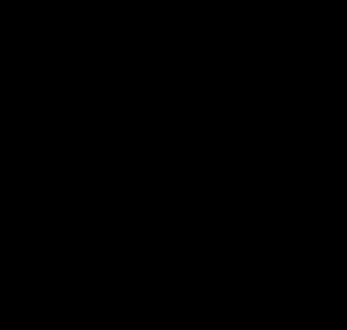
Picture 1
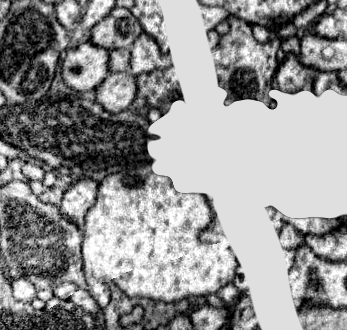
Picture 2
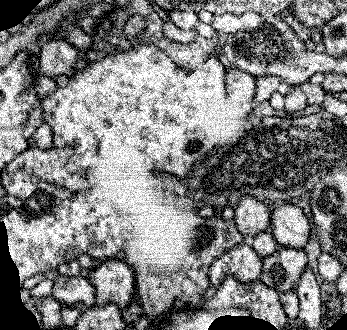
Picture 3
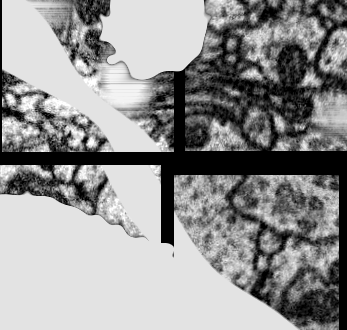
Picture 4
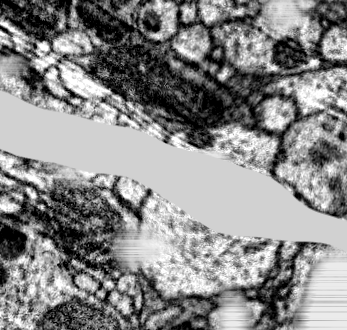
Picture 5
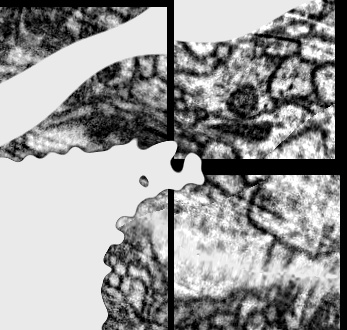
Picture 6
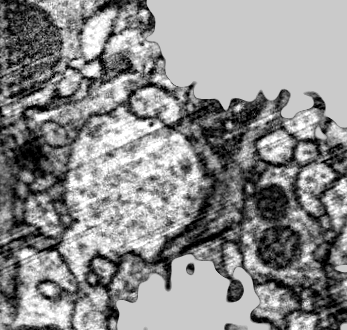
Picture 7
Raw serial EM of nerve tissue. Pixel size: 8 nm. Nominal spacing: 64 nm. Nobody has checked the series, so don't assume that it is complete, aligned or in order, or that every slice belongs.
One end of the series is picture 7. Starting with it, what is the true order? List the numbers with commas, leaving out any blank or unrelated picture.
7, 3, 2, 5, 6, 4

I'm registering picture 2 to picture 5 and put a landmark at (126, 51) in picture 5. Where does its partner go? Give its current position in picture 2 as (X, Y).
(47, 105)

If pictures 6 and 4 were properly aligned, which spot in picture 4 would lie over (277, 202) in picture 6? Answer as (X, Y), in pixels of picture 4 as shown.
(266, 190)

